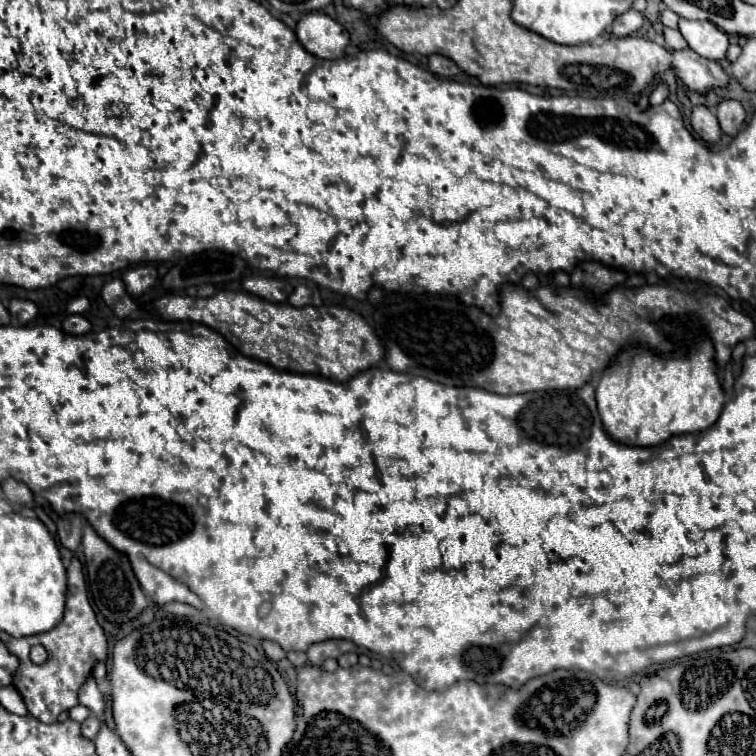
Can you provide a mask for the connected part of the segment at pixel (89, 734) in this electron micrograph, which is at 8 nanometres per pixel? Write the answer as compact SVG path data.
M90 716L90 718L86 718L86 720L82 722L82 734L84 734L86 738L94 738L94 736L98 734L98 730L100 730L100 722L98 722L94 716Z

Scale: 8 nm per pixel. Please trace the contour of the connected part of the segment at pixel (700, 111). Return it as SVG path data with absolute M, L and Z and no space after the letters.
M696 106L692 110L692 128L698 132L698 136L704 142L710 142L710 144L718 142L722 136L722 128L720 128L718 118L706 106Z

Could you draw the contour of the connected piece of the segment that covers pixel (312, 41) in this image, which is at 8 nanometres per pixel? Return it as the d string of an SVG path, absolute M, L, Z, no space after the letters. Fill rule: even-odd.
M322 12L302 16L296 26L296 36L310 54L326 60L342 58L346 46L350 44L346 28Z

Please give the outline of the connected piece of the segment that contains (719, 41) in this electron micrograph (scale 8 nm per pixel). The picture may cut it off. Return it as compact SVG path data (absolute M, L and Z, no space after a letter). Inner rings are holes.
M680 18L678 30L686 38L688 46L698 52L700 56L708 60L724 60L726 50L728 50L728 34L720 28L716 28L712 22L702 22L702 20L686 20Z

